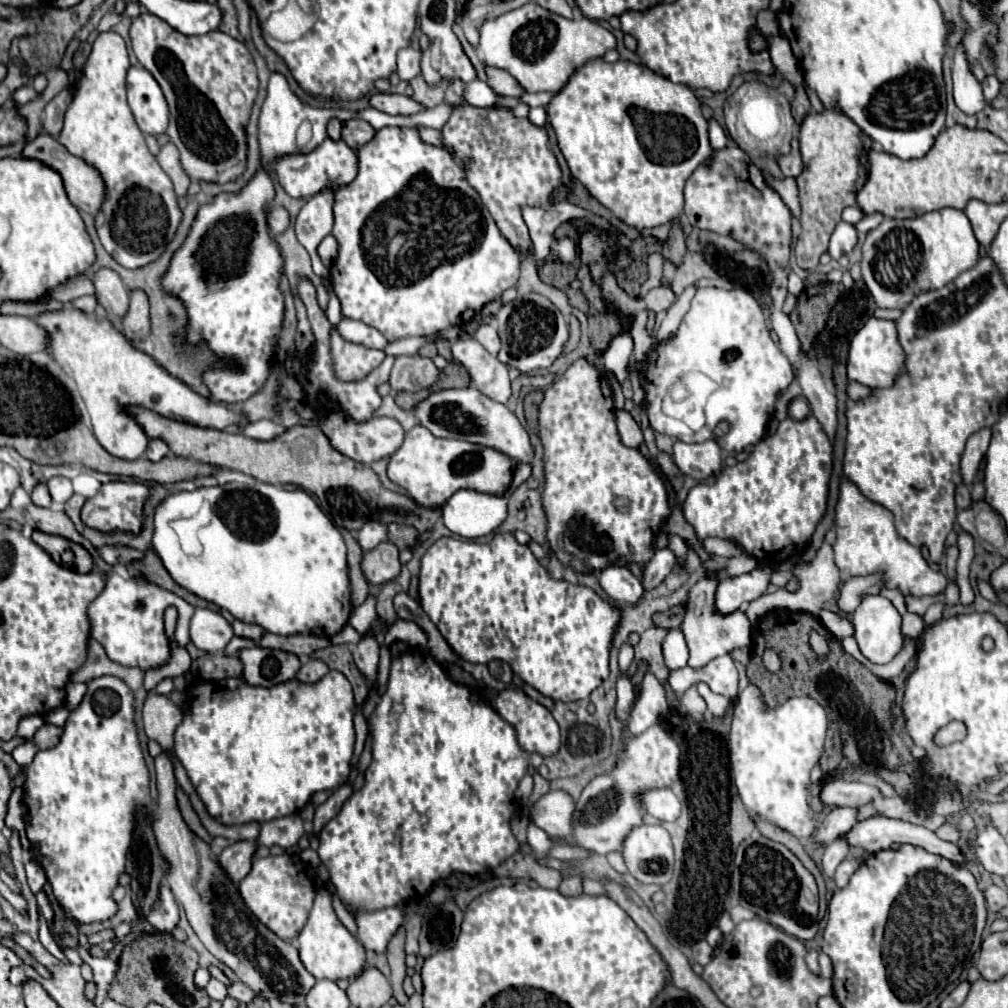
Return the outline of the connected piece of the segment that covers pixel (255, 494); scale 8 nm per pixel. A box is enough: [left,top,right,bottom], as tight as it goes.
[152,482,352,636]

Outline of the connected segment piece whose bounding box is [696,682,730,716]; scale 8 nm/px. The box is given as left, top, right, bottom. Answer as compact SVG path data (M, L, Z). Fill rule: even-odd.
M698 682L696 688L698 688L698 694L706 700L708 710L712 712L712 716L724 716L724 714L726 714L726 708L728 708L728 704L730 704L728 698L720 696L720 694L714 694L714 692L708 688L708 684L704 684L704 682Z

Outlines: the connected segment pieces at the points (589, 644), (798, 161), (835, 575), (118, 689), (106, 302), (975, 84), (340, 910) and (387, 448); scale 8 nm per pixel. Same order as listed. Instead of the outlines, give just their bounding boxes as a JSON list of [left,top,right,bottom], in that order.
[[420,534,618,700],[778,138,802,176],[744,542,842,624],[24,676,150,924],[94,268,130,314],[952,44,986,114],[332,896,356,934],[320,410,404,464]]

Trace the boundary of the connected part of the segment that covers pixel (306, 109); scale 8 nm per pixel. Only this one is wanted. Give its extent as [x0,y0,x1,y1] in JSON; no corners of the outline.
[260,72,334,164]

